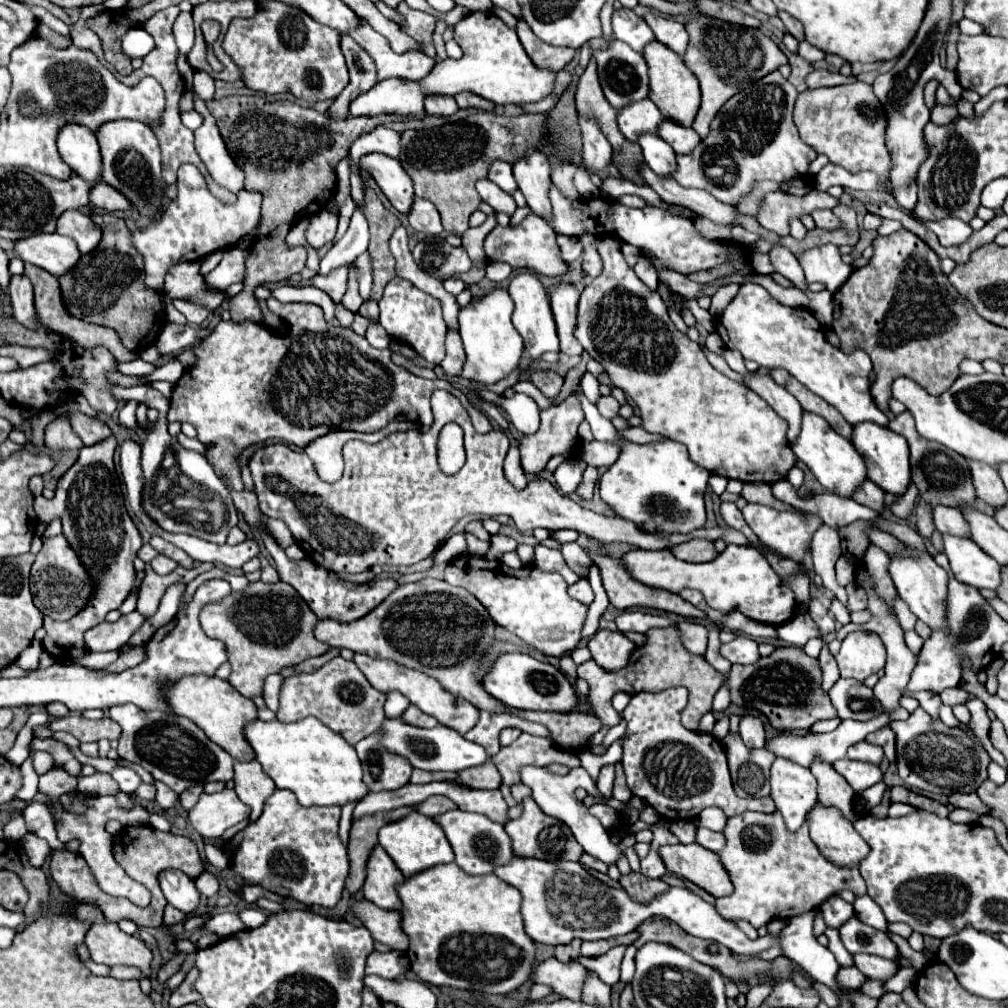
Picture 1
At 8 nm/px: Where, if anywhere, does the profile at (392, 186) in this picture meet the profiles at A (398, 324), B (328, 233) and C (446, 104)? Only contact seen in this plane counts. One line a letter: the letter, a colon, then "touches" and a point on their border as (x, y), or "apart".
A: apart
B: apart
C: apart

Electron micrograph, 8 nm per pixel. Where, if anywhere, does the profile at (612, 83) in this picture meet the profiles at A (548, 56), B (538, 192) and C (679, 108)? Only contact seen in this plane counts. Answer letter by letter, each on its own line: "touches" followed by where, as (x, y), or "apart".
A: apart
B: apart
C: touches (647, 74)

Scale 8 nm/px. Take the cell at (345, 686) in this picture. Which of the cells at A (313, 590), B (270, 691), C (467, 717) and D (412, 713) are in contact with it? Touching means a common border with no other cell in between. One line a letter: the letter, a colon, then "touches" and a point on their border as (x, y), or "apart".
A: apart
B: touches (279, 694)
C: touches (366, 678)
D: apart

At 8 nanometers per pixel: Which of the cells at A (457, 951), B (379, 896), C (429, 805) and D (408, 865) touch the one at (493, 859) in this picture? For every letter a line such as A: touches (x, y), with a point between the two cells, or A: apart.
A: touches (468, 873)
B: apart
C: touches (445, 812)
D: touches (446, 837)

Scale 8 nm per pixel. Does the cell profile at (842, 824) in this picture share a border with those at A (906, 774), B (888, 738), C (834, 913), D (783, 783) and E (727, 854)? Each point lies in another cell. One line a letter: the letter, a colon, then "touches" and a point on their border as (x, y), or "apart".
A: apart
B: apart
C: apart
D: touches (808, 811)
E: touches (820, 851)

